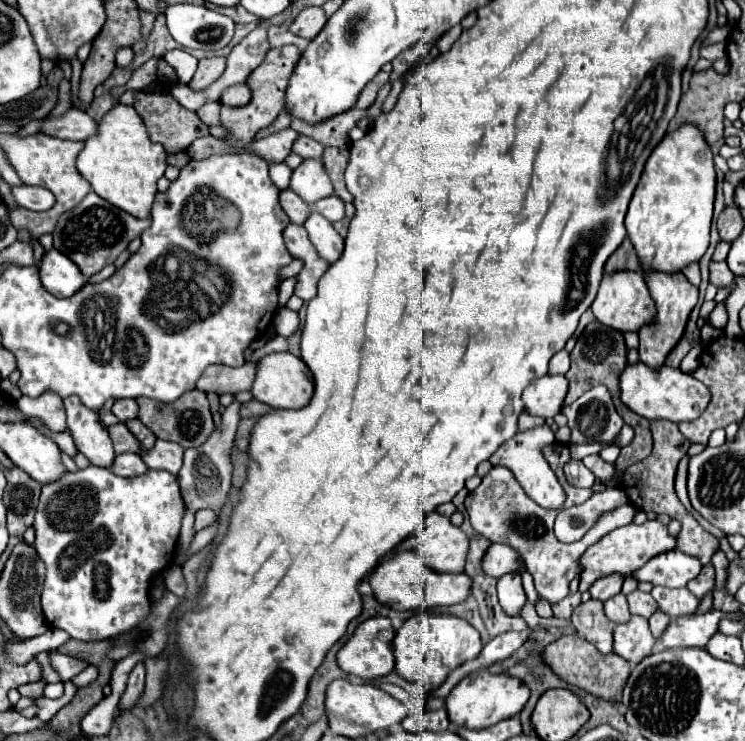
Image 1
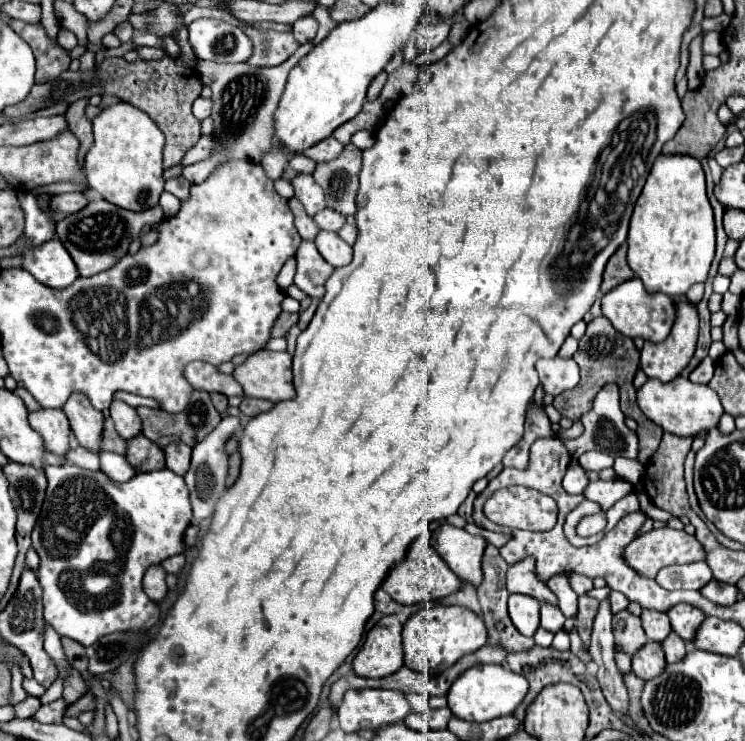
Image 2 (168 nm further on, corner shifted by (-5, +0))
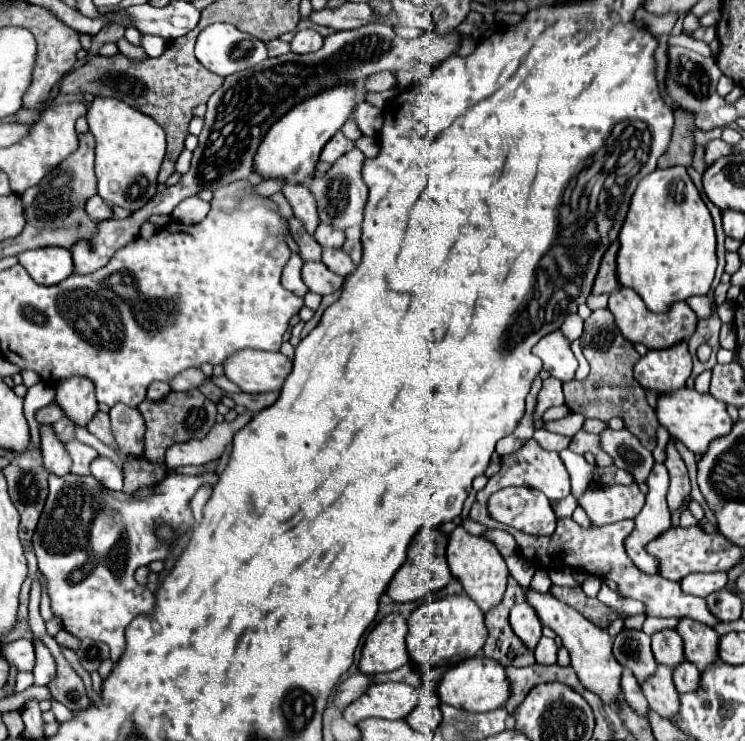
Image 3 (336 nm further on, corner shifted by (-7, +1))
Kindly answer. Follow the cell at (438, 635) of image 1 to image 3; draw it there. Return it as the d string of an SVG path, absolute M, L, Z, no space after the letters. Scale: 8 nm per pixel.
M457 594L427 602L419 606L415 612L411 612L407 624L409 624L407 648L411 662L417 666L451 664L463 656L475 656L487 640L483 612L467 594Z

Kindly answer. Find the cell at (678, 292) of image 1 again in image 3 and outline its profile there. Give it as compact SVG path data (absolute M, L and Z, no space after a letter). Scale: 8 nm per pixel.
M679 342L673 348L649 350L633 368L635 380L641 388L655 394L667 394L685 386L691 374L691 356L687 342Z

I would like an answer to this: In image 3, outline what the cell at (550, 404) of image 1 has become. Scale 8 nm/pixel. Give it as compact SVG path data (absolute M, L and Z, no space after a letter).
M561 330L551 332L549 336L543 336L535 344L533 354L537 354L543 360L543 368L551 376L559 378L561 382L573 380L573 374L577 370L577 358L571 352L571 344L569 340L565 340Z

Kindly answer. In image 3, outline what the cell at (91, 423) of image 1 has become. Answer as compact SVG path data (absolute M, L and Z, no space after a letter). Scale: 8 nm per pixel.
M71 376L69 380L61 380L61 384L55 384L57 402L79 426L85 426L93 412L97 412L97 398L95 388L89 378L83 376Z

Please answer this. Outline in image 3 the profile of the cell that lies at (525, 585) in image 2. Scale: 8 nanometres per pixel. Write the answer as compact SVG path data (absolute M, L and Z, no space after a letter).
M529 590L527 598L529 598L529 604L535 608L535 612L537 612L539 620L543 622L543 626L549 626L551 630L555 630L555 634L561 638L563 646L569 650L571 666L577 672L577 678L581 678L581 684L589 692L595 692L597 696L601 696L601 700L605 704L617 706L621 702L621 698L623 698L621 684L619 684L623 668L621 668L621 664L617 664L617 660L615 660L615 656L611 652L611 646L613 646L611 636L605 630L597 628L587 618L583 618L577 610L569 608L567 604L563 604L561 600L551 596L549 592L539 594L539 592Z

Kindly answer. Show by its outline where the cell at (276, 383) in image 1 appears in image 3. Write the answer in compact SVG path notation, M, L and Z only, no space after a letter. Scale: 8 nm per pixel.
M253 348L235 352L223 362L225 376L249 394L281 390L291 366L291 360L281 352L261 352Z

